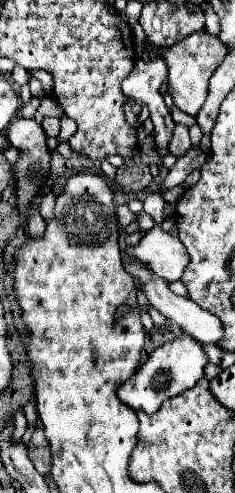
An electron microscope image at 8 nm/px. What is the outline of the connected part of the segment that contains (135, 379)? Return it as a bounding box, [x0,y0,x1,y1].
[118,338,208,414]

